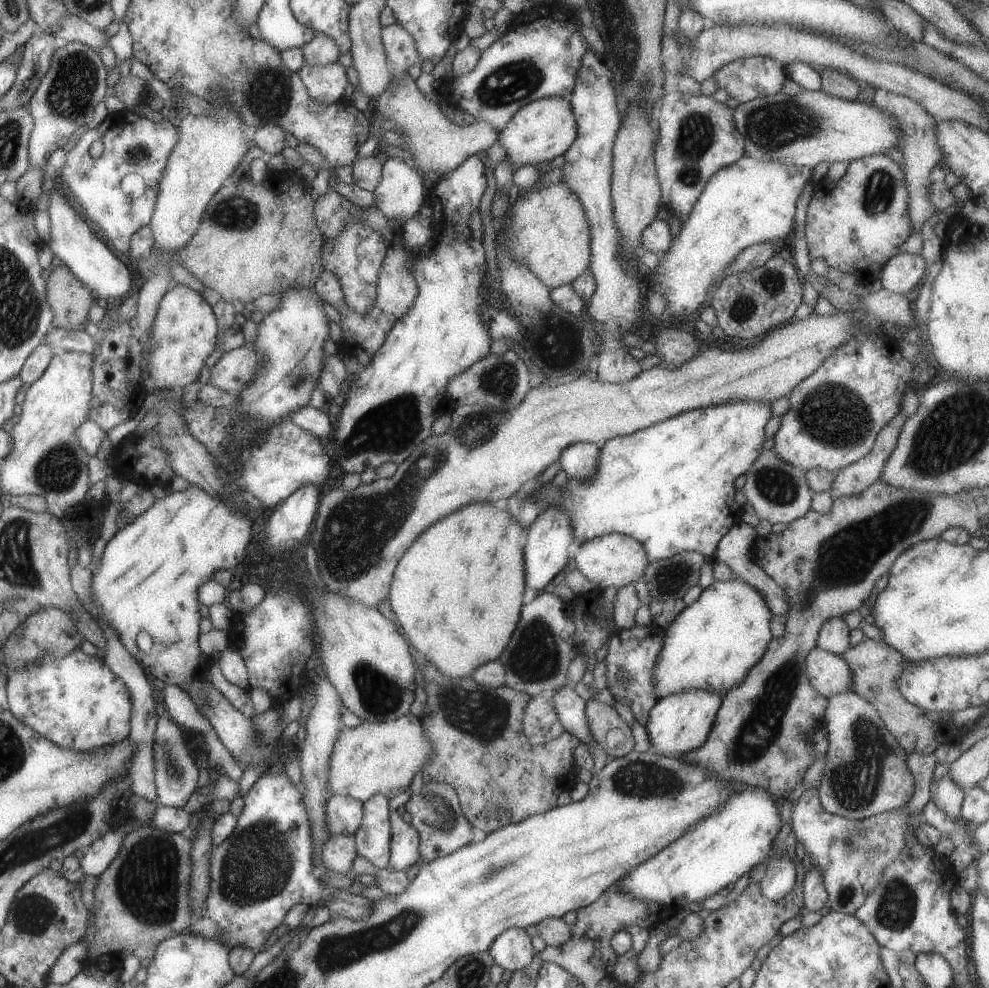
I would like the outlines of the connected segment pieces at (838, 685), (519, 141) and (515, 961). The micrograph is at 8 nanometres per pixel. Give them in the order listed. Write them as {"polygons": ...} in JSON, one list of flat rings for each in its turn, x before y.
{"polygons":[[[817,646,809,652,805,663,811,685,827,699,854,691,853,672,842,655]],[[544,97,522,107,499,132,499,142,506,151,506,161,518,168,527,164,550,162,573,145,578,134,576,119,568,98]],[[512,927,496,937,488,952,504,970,519,971,533,961,535,952,530,940,524,927]]]}

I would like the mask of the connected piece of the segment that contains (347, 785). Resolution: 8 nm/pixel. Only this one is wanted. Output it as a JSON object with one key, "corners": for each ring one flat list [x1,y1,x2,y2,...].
{"corners":[[412,713,401,716,395,721,378,724,363,721,357,727,344,727,338,733,331,752,327,772,328,792,330,797,332,795,347,796,361,800,363,803,377,794,384,795,387,799,394,798,410,787,414,775,422,770,423,764,431,754,431,742,427,739,421,719]]}

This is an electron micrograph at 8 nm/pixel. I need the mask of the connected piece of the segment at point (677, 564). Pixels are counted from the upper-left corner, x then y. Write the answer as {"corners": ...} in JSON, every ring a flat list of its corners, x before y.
{"corners":[[684,551,667,559,650,563,643,576,651,600,676,602,686,594,688,588,698,585,700,568,710,558,698,551]]}

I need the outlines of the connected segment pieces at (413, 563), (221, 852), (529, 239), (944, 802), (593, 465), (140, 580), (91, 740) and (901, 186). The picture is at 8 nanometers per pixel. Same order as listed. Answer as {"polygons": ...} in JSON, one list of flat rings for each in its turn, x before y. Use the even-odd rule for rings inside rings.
{"polygons":[[[473,503,449,514,446,518,435,522,430,528,427,528,410,545,406,554,402,556,397,564,389,594,391,608,398,617,398,622,400,622,400,631,405,635,415,653,423,656,425,660,428,660,428,662,432,663,439,671,442,671,451,679,470,677,478,667,498,659,506,646,508,646,512,634,514,634,514,630,516,630,518,622,520,622,523,607,522,598,524,598,524,591,527,590,523,551,525,537,526,533,523,526,510,516,505,505,500,503]],[[282,768,280,769,276,769,276,770,272,770,272,771,268,771,267,773,264,773,263,775,259,776,259,779,256,780,256,782,252,785,252,788,250,788,250,790,244,795,244,800,245,800,245,805,243,808,243,811,241,812,241,814,239,816,237,816,237,821,238,824,236,824,236,828,234,828,234,832,230,833,230,836,226,839,222,841,222,844,219,845,214,845,211,848,210,854,209,854,209,859,210,859,210,866,209,866,209,893,207,894,206,900,205,900,205,908,206,908,206,912,207,912,207,916,209,916,211,918,211,920,213,920,214,922,216,922,216,924,218,924,218,926,220,928,222,928,222,930,224,930,224,932,227,934,227,939,222,940,222,939,218,939,219,941,222,941,227,947,230,947,231,949,234,948,235,946,238,947,243,947,246,949,251,949,255,954,258,954,259,952,262,952,263,950,263,944,267,941,268,937,272,934,272,930,274,930,275,928,277,928,278,926,280,926,283,922,284,922,284,916,286,916,286,913,290,910,290,908,292,908,292,906,294,904,298,904,299,903,306,903,308,906,310,907,317,907,317,906,326,906,326,908,328,908,328,910,330,910,330,913,332,914,332,917,336,918,336,917,344,917,345,919,352,919,352,920,364,920,367,915,370,915,371,912,373,911,373,902,368,898,368,897,364,897,362,895,352,895,352,894,348,894,347,892,338,892,336,890,336,888,325,888,325,886,322,886,322,884,320,884,319,880,316,879,314,877,314,874,312,874,312,854,311,851,313,850,313,846,312,846,312,836,311,836,311,822,309,821,309,816,307,813,307,808,305,807,305,802,303,799,303,792,302,792,302,788,301,786,296,786,294,783,292,783,292,781,290,781,290,778,288,777,288,775,286,775,286,771,284,771]],[[564,181,536,192,523,192,509,212,511,215,503,224,505,236,510,241,508,246,550,290,572,284,588,270,590,227,582,203]],[[949,774,939,781,933,781,930,790,931,799,942,812,945,812,952,820,962,818,961,808,965,794]],[[582,441,569,444,560,453,561,468,576,480,591,479,597,473,600,449,599,444]],[[190,485,186,491,173,492,169,488,165,498,157,500,152,508,133,521,128,521,107,542,97,568,91,575,93,602,101,609,112,632,138,661,150,682,162,680,166,685,178,685,183,688,198,710,210,721,218,738,238,764,260,764,273,755,277,749,277,742,274,745,263,745,254,732,252,721,236,709,208,677,200,674,202,651,199,647,202,604,198,589,211,581,216,571,245,564,246,550,252,542,252,521,249,515,230,510,223,499,210,496,200,487],[139,632,148,632,152,637,150,652,144,652,138,646]],[[80,648,61,659,44,655,27,669,12,672,7,679,12,714,58,746,92,751,129,738,133,706,128,687,99,654,86,655]],[[887,154,870,155,850,161,846,173,836,184,828,188,828,180,824,180,824,184,816,188,814,198,807,207,805,238,811,260,822,258,829,267,850,272,850,275,856,274,858,278,868,276,862,274,862,260,865,260,865,266,874,262,878,267,883,267,897,248,906,242,912,230,906,177,902,166]]]}

